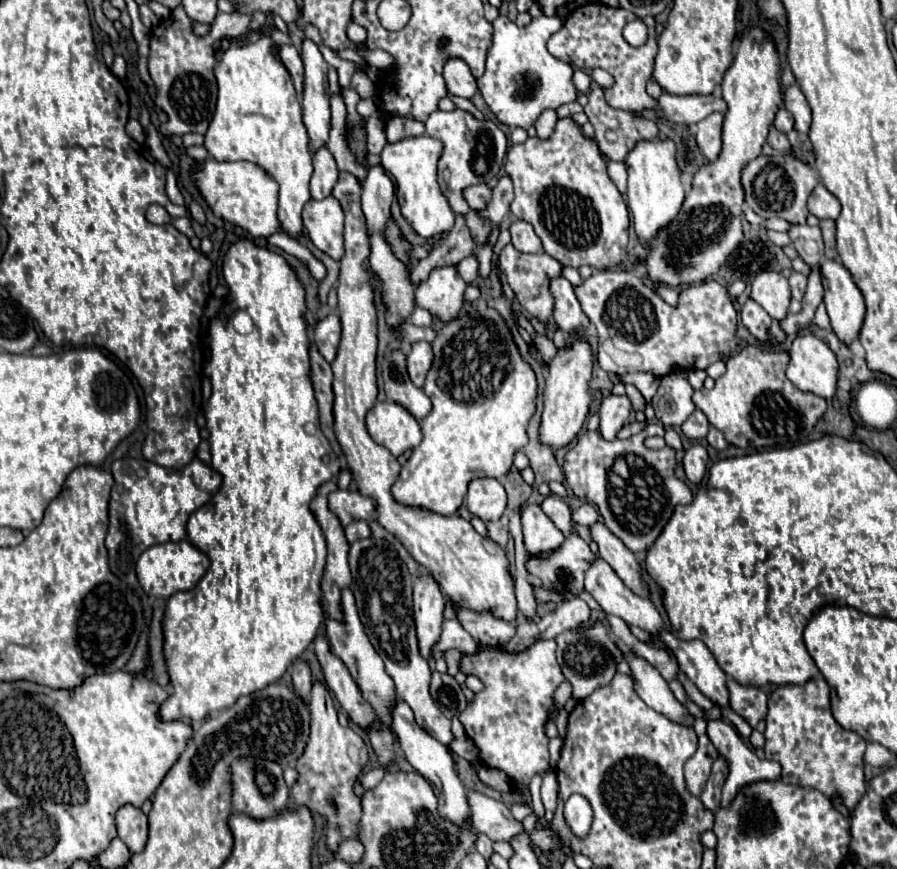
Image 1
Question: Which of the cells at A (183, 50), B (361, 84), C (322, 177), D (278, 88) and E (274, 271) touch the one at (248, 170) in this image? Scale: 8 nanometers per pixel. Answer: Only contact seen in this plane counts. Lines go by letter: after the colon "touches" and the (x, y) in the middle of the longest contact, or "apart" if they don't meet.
A: apart
B: apart
C: apart
D: touches (267, 172)
E: touches (249, 237)

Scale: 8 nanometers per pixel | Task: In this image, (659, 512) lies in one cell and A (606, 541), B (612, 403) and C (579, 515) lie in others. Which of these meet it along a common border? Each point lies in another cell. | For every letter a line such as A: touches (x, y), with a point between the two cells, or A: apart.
A: touches (618, 538)
B: touches (604, 438)
C: touches (594, 505)

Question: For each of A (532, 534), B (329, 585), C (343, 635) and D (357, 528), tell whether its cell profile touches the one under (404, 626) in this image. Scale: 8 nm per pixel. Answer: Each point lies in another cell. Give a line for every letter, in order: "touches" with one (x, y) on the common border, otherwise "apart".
A: apart
B: touches (348, 566)
C: touches (371, 643)
D: touches (360, 538)

